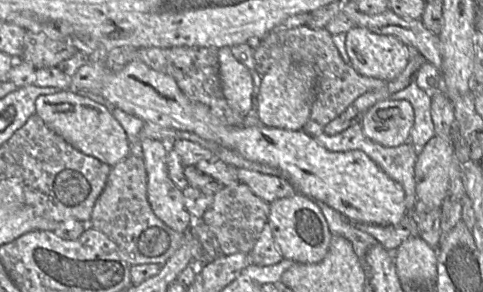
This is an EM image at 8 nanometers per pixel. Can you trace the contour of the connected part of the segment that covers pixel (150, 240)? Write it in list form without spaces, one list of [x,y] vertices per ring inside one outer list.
[[[132,154],[111,167],[87,227],[104,233],[115,242],[122,258],[131,266],[164,265],[185,243],[186,232],[180,233],[171,229],[154,214],[147,198],[147,172],[144,161]]]

